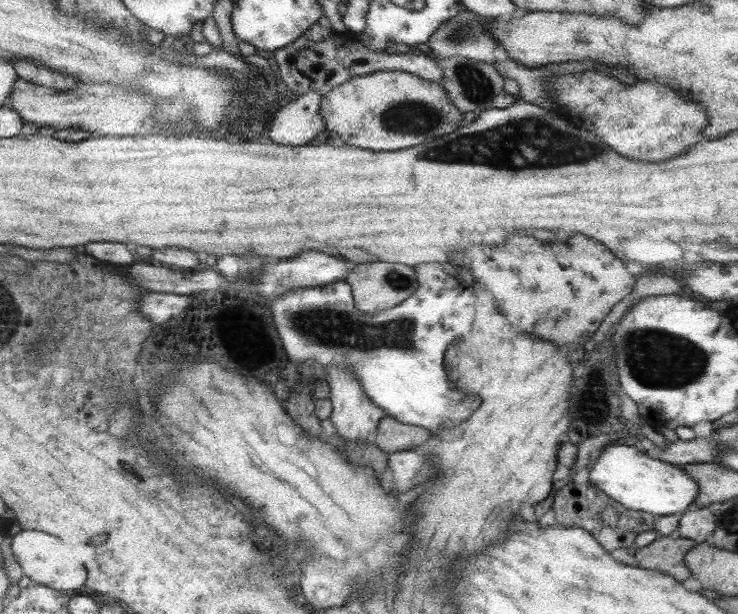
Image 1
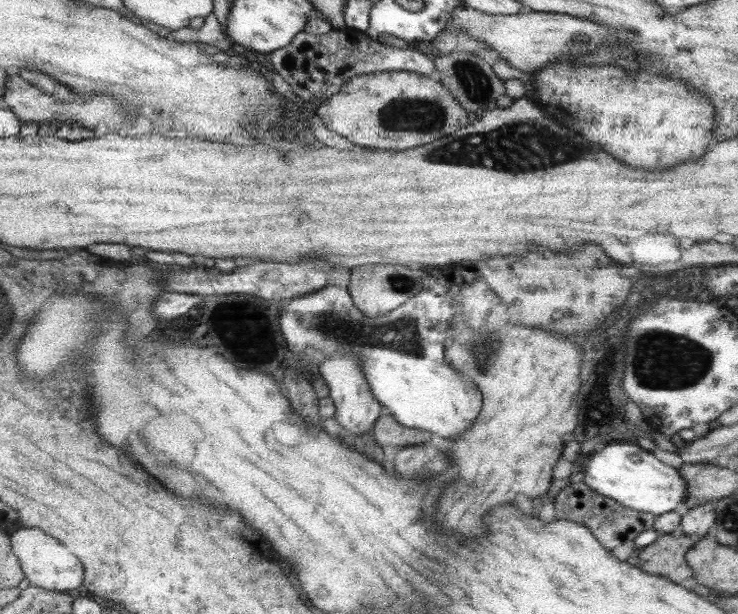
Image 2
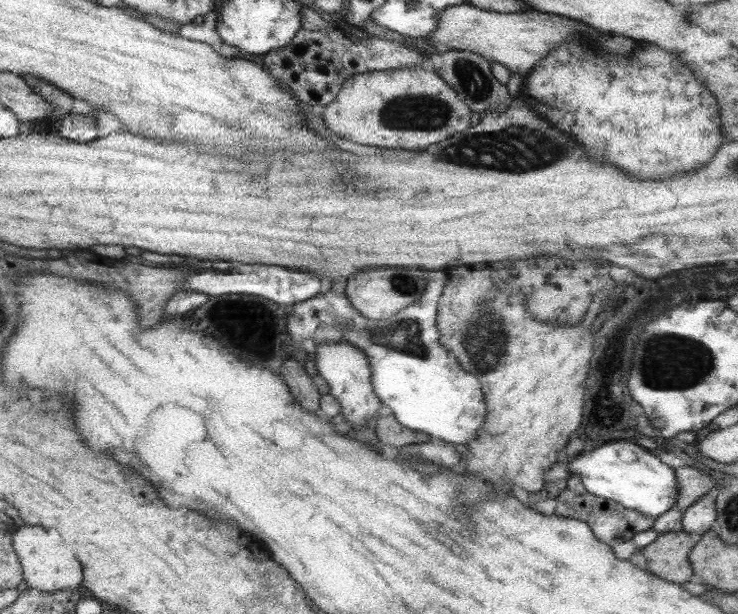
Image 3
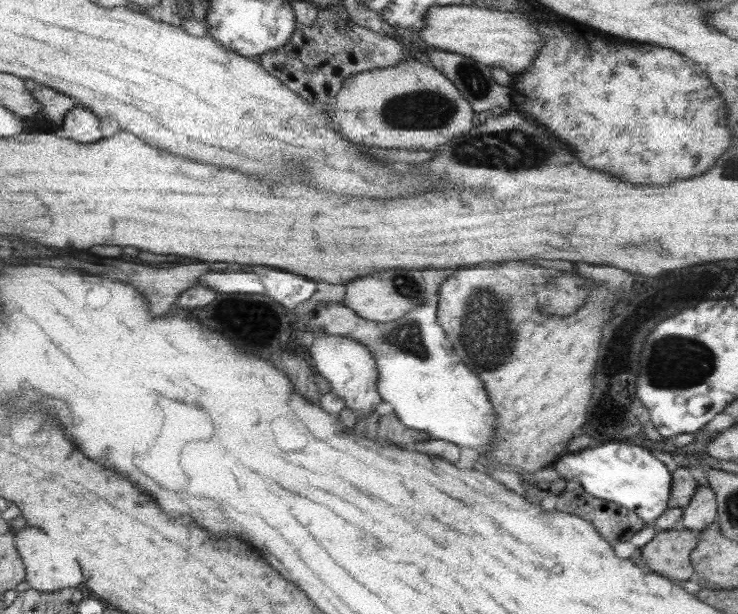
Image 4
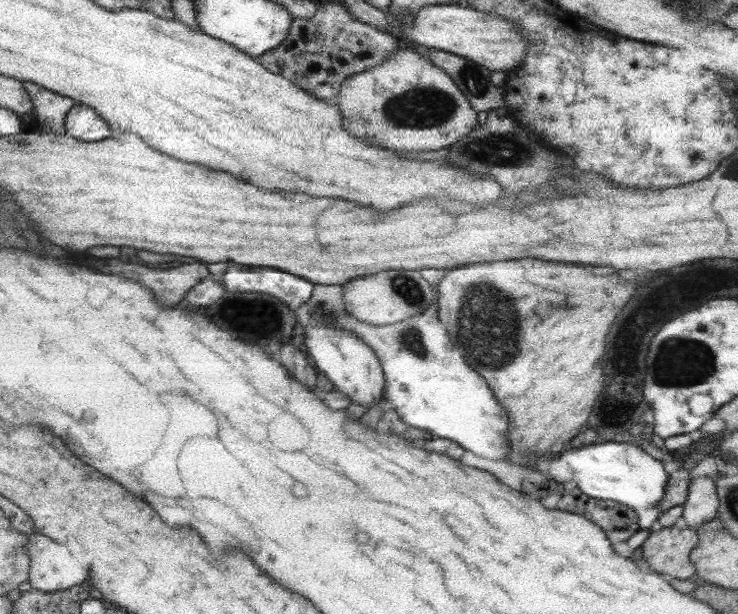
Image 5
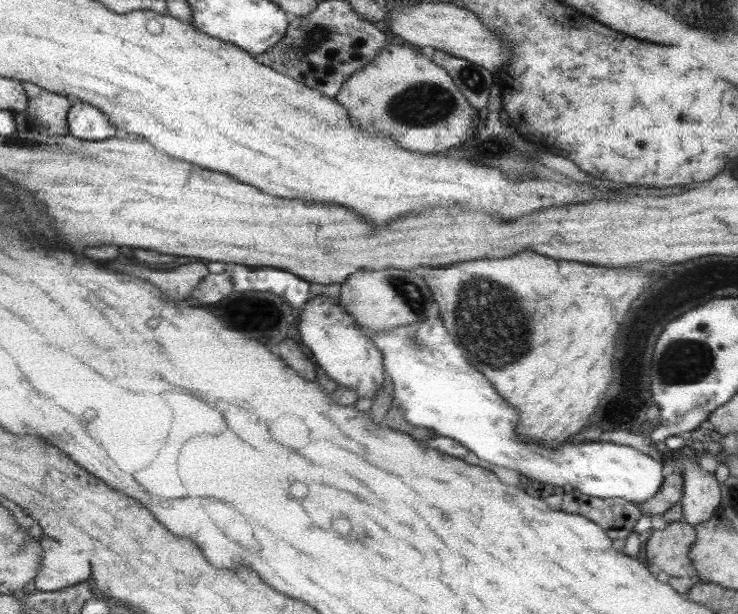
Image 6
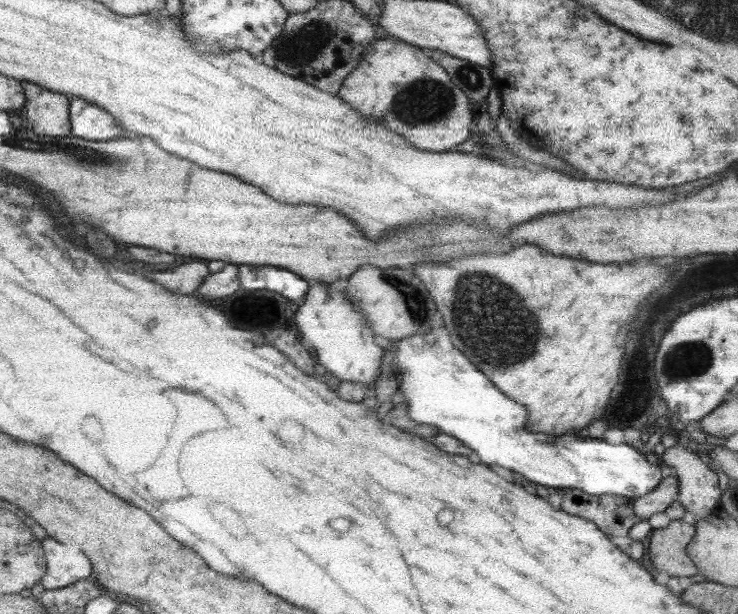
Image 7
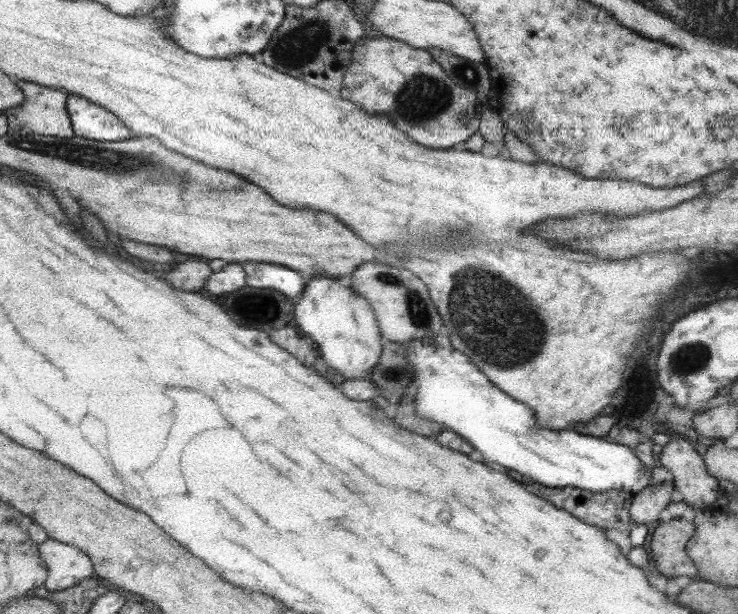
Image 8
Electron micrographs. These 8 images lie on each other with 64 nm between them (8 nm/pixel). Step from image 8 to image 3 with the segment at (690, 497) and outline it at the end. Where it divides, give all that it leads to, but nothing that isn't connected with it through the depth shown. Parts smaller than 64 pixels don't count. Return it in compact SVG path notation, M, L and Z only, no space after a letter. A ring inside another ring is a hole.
M703 493L690 507L682 511L682 530L698 537L716 520L715 493Z

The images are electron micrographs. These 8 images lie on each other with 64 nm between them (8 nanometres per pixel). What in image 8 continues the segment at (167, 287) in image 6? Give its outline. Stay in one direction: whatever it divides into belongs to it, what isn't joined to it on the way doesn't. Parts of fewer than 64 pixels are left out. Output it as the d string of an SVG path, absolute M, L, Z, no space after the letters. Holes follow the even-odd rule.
M189 260L181 261L164 278L165 282L176 287L177 290L193 292L201 290L210 276L211 270L207 264L203 264L203 261Z

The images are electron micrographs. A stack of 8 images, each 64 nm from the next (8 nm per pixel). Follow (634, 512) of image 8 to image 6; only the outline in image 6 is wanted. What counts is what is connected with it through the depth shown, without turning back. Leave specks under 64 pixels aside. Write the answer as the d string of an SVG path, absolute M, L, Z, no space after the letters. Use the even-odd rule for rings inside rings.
M681 474L665 476L659 492L638 506L640 514L651 516L663 514L667 509L677 504L682 493Z

